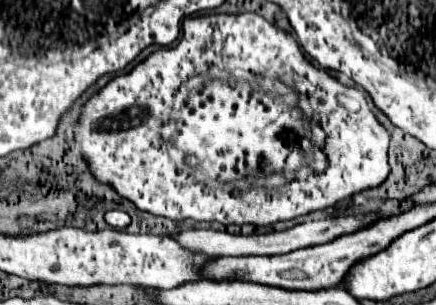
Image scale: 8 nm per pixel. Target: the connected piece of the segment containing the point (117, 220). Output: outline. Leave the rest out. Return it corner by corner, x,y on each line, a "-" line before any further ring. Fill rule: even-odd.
114,209
114,211
106,211
104,221
106,221
110,227
114,227
114,229
126,229
126,227
130,225
130,215
124,213
124,211

